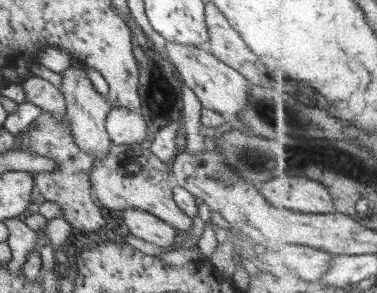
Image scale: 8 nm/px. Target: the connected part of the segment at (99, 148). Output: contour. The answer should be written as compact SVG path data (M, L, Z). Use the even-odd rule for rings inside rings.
M70 65L60 75L62 76L60 92L65 98L66 114L73 139L79 149L85 151L85 153L93 154L97 161L101 161L108 155L109 147L112 146L104 122L113 107L109 105L107 98L101 97L101 94L95 91L95 87L89 81L89 74L85 69Z

